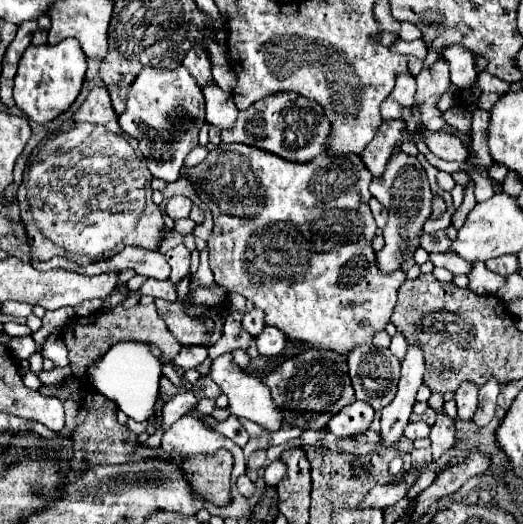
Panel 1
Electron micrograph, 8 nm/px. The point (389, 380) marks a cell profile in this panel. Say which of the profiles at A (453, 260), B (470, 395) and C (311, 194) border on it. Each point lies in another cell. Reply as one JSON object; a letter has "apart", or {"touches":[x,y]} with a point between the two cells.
{"A":"apart","B":"apart","C":{"touches":[359,345]}}

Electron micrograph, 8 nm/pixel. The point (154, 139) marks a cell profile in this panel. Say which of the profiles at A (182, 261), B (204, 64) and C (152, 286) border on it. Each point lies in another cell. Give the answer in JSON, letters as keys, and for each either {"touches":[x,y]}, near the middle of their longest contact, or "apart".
{"A":"apart","B":{"touches":[192,75]},"C":"apart"}

